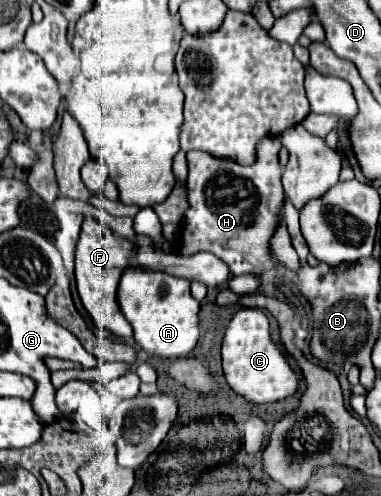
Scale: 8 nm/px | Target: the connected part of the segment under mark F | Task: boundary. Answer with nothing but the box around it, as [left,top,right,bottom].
[75,217,133,339]

